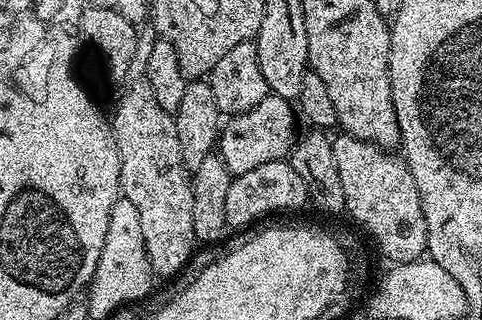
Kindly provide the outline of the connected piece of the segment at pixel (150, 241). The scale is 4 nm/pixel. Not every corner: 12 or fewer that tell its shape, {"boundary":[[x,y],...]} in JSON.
{"boundary":[[139,31],[109,122],[152,272],[190,261],[193,189]]}

